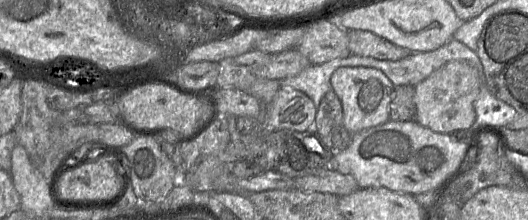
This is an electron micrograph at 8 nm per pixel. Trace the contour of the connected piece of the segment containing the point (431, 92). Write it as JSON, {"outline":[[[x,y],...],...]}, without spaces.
{"outline":[[[453,60],[435,70],[415,86],[415,120],[441,134],[456,134],[475,125],[474,102],[481,89],[481,73],[465,61]]]}

